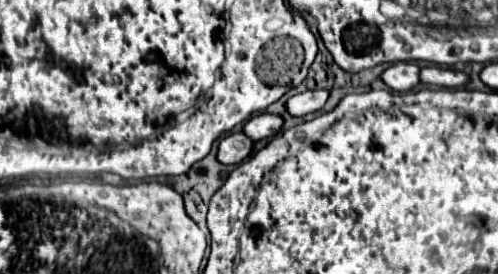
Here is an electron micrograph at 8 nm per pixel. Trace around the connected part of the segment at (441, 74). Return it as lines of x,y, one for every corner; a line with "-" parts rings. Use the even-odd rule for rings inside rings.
438,66
422,68
422,78
426,84
444,86
444,88
462,88
464,84
470,82
468,74
452,68
438,68

